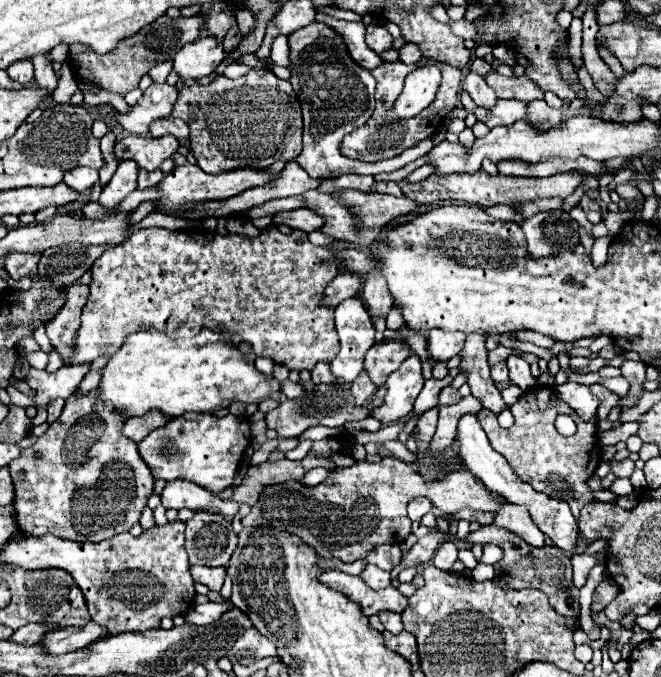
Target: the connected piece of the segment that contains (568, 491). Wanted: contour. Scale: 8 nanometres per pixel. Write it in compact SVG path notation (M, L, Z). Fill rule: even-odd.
M536 385L536 389L522 393L520 399L512 405L512 415L514 415L514 425L502 429L492 411L488 411L486 407L478 411L480 425L486 431L492 449L506 457L508 465L516 471L518 477L530 483L536 491L566 501L572 509L572 515L580 519L582 507L586 507L588 503L598 503L592 495L592 489L588 487L588 479L594 475L602 455L596 431L596 417L590 421L580 419L576 411L572 411L572 407L568 407L548 385ZM558 413L568 413L570 417L574 417L578 425L574 437L562 437L556 431L554 419Z

